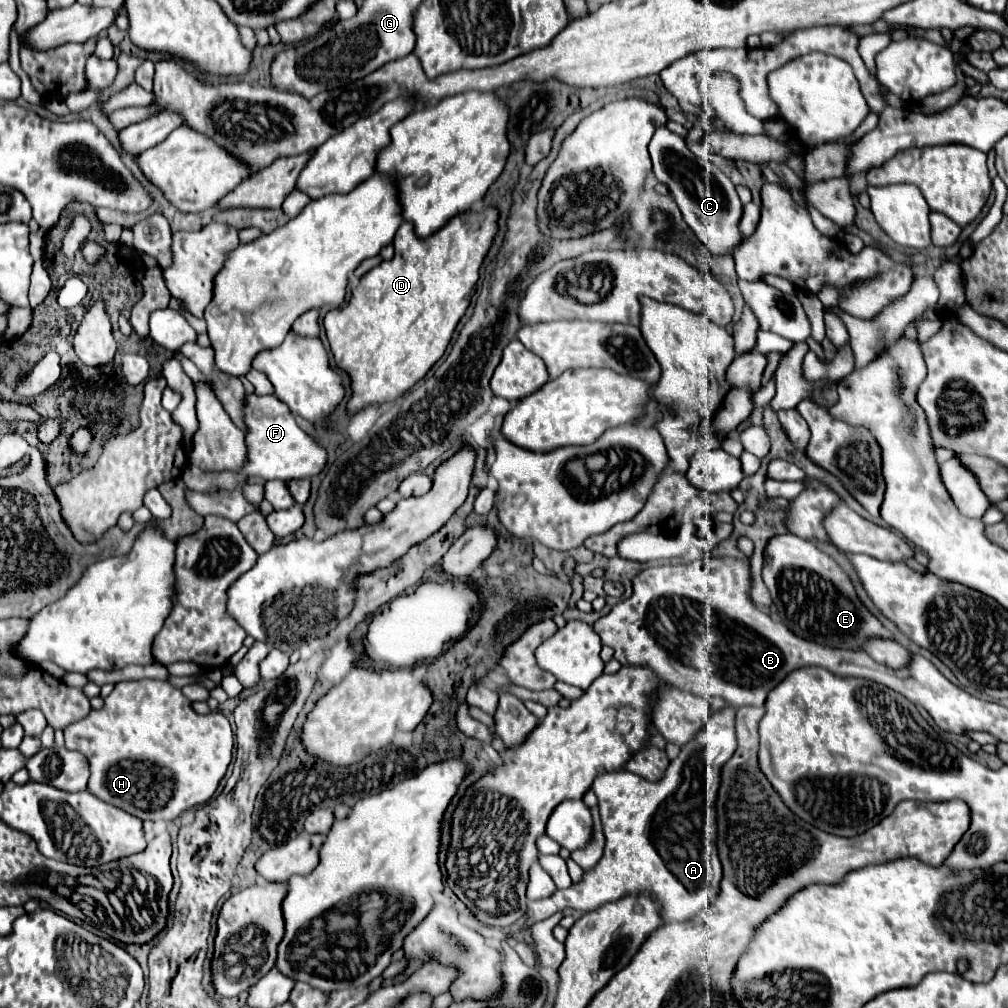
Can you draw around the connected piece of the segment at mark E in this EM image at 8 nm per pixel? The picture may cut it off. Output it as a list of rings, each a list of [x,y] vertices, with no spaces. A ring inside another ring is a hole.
[[[796,535],[772,537],[764,551],[762,579],[778,607],[782,623],[798,637],[822,647],[862,649],[868,639],[892,639],[892,633],[862,605],[848,573],[816,545]]]

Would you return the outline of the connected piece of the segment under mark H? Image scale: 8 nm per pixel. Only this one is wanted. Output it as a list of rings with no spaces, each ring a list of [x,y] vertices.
[[[166,681],[118,683],[106,697],[104,709],[90,711],[82,721],[64,727],[66,749],[80,751],[90,763],[88,791],[98,799],[146,821],[174,821],[180,813],[204,805],[218,789],[232,759],[232,727],[222,713],[198,715],[180,689]]]

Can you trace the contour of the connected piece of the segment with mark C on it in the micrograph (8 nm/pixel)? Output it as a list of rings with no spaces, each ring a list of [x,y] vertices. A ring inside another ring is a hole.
[[[658,129],[650,141],[650,157],[654,163],[654,175],[660,183],[666,183],[674,195],[686,225],[696,233],[710,255],[734,255],[742,245],[744,235],[740,231],[742,203],[734,189],[734,183],[710,161],[696,161],[694,153],[686,147],[684,139],[668,129]]]

